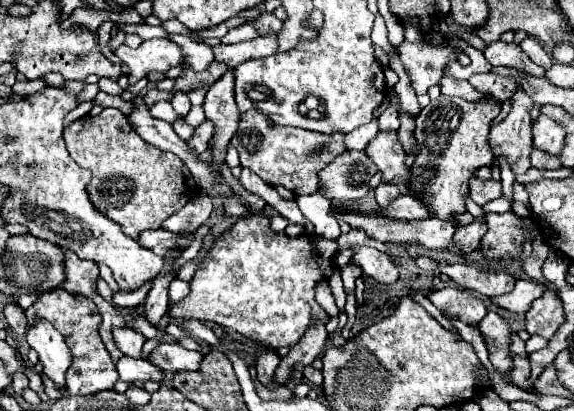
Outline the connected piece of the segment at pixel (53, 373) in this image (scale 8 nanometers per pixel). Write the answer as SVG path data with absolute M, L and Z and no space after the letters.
M40 319L28 329L26 341L38 353L42 373L54 381L56 389L66 387L66 371L72 363L72 353L64 337L48 321Z

